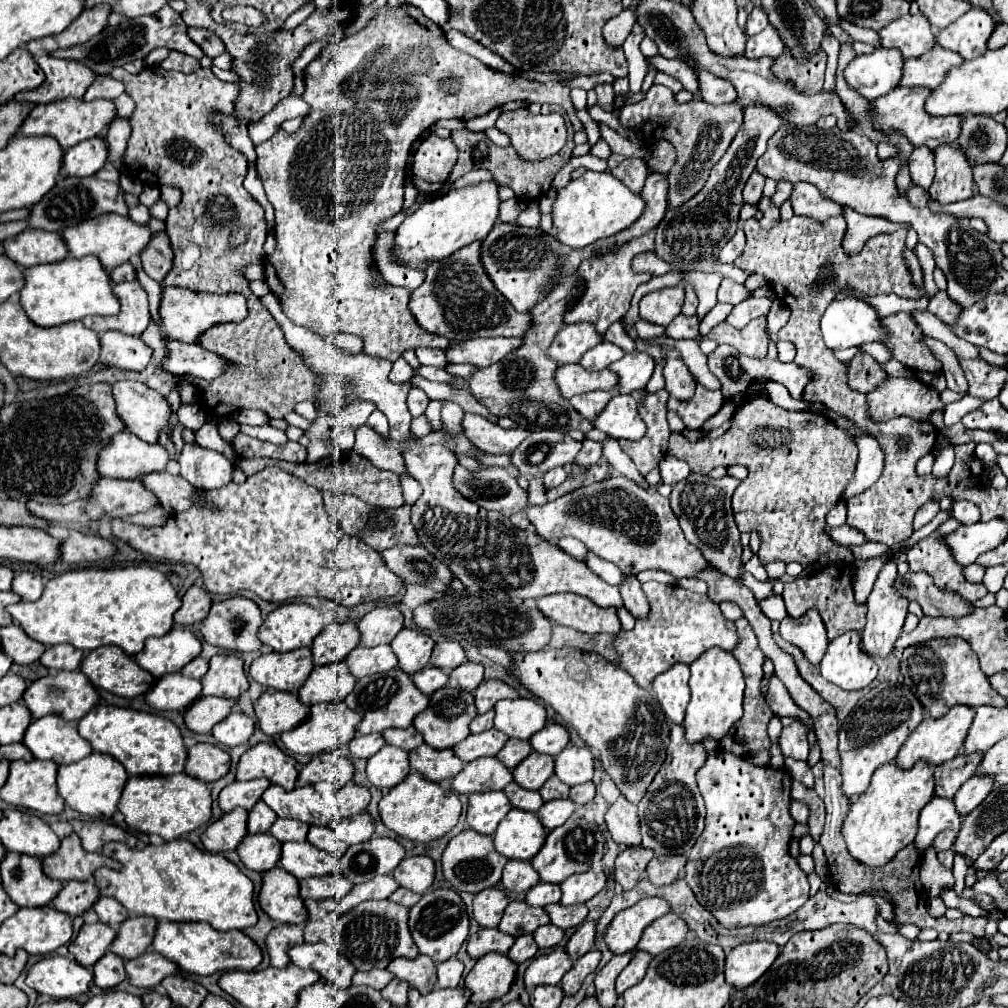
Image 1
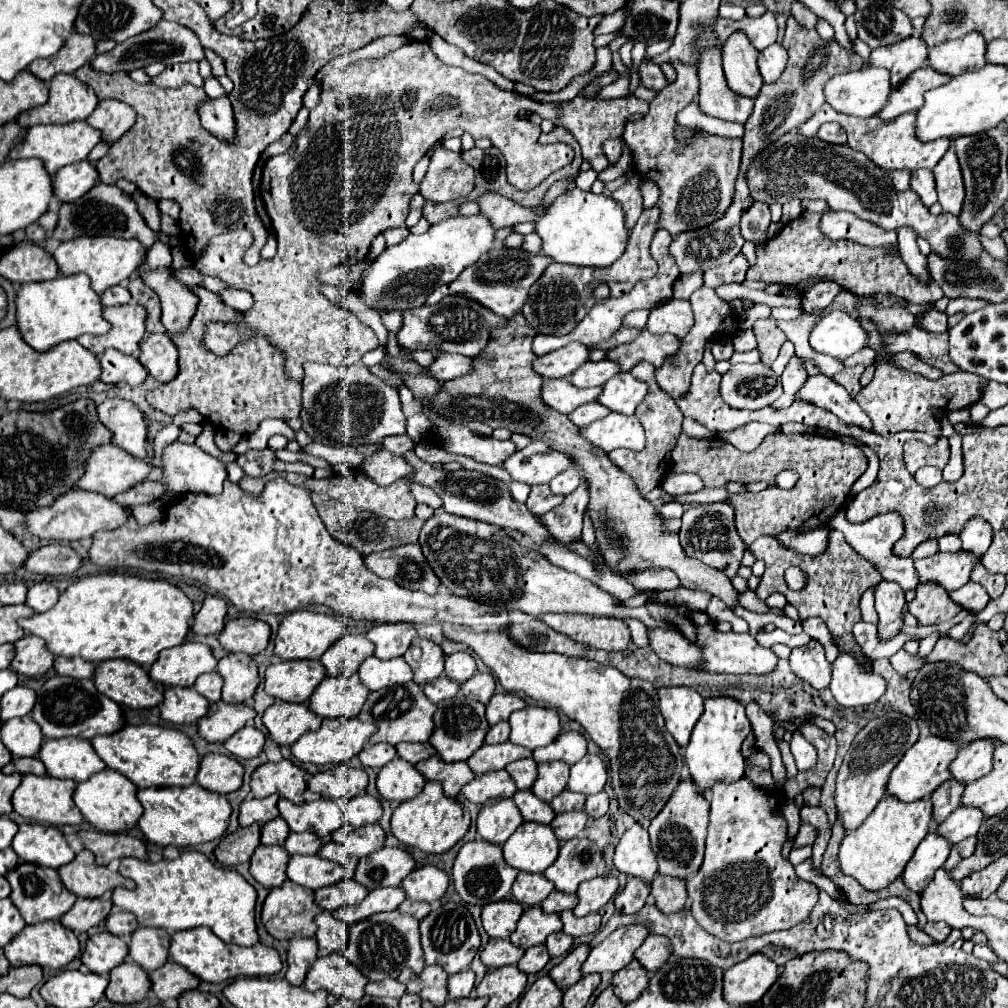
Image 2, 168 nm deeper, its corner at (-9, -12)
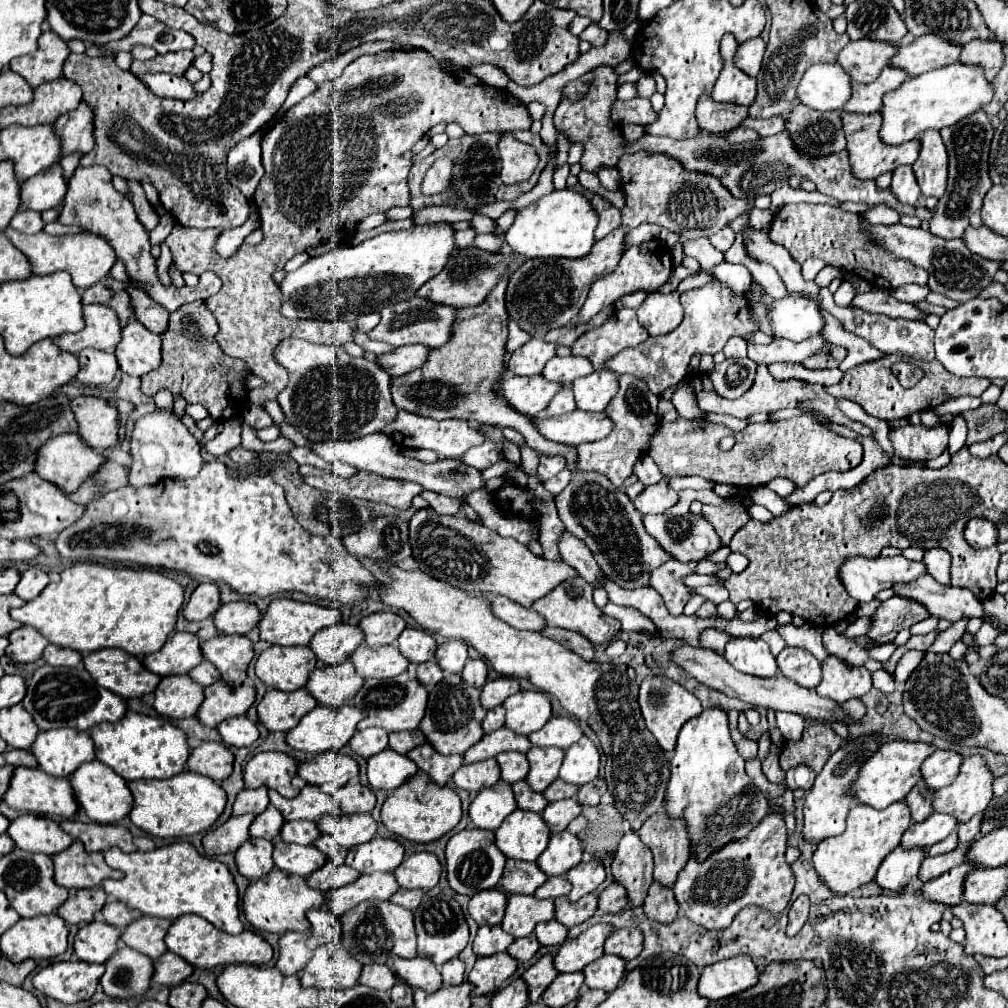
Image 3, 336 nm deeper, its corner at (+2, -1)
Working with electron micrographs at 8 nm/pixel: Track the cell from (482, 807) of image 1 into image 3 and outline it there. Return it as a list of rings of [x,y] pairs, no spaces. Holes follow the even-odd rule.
[[[498,781],[498,785],[482,789],[474,801],[470,803],[468,815],[470,823],[478,829],[496,831],[500,823],[516,809],[516,801],[512,795],[512,787],[506,781]]]

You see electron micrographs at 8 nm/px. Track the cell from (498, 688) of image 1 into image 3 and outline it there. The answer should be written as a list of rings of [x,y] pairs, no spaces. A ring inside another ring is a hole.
[[[500,677],[494,681],[488,681],[482,687],[482,695],[480,695],[480,703],[484,709],[494,709],[498,705],[502,705],[502,701],[514,693],[518,693],[518,681],[510,679],[510,677]]]

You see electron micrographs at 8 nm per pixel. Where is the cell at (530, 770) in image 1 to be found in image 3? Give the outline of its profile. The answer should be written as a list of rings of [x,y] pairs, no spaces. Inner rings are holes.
[[[532,747],[528,753],[526,753],[528,761],[530,761],[530,771],[528,771],[528,777],[526,777],[526,783],[542,793],[554,779],[558,779],[558,769],[562,765],[562,757],[564,757],[564,751],[556,749],[556,747]]]

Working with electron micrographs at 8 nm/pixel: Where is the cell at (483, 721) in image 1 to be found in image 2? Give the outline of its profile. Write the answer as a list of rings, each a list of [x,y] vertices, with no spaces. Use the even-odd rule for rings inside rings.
[[[499,722],[499,724],[495,724],[495,726],[489,728],[485,742],[487,742],[487,744],[507,742],[507,740],[509,740],[509,730],[511,730],[511,728],[509,728],[509,722]]]

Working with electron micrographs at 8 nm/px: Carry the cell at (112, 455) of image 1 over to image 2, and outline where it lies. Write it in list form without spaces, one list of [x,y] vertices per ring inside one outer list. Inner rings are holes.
[[[103,444],[91,450],[85,460],[85,472],[75,486],[113,498],[115,494],[143,482],[149,470],[151,466],[147,460],[133,458],[113,444]]]

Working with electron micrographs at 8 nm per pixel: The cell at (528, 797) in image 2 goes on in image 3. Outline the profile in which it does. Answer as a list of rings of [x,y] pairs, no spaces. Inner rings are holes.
[[[518,781],[512,785],[512,791],[514,791],[514,797],[516,797],[516,803],[518,803],[518,809],[524,809],[524,811],[534,811],[534,813],[542,813],[544,807],[548,805],[548,801],[544,799],[542,793],[536,793],[528,787],[526,781]]]

